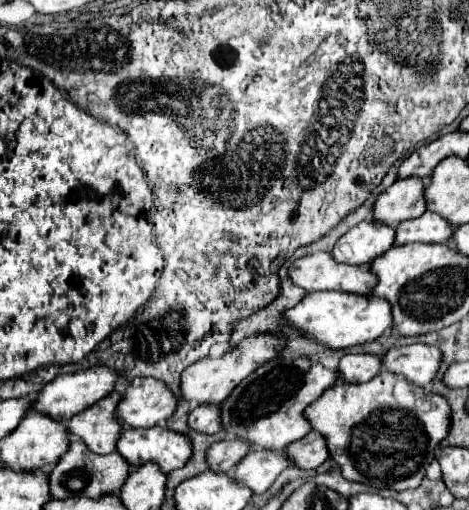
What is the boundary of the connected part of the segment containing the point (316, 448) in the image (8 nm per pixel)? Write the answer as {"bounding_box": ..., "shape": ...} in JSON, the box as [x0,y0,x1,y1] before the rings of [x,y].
{"bounding_box":[284,430,330,470],"shape":[[[312,430],[310,434],[306,434],[302,440],[292,442],[290,446],[286,446],[284,452],[292,458],[294,466],[304,468],[304,470],[306,468],[318,468],[330,456],[326,440],[316,430]]]}

